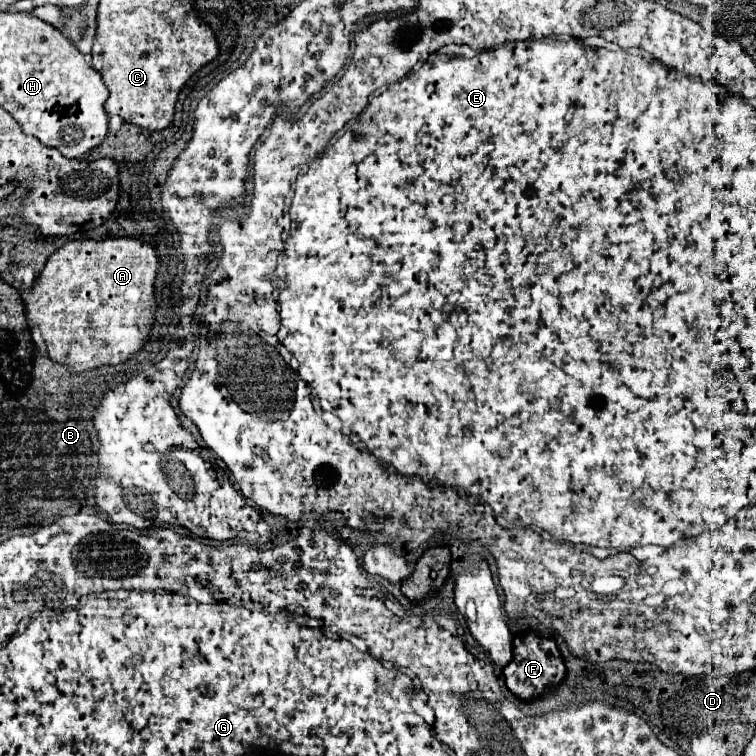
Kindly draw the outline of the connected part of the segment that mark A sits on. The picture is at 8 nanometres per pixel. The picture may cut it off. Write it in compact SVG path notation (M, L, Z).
M104 239L104 241L70 241L56 249L34 285L22 293L26 303L28 325L36 325L46 341L52 361L68 365L82 373L100 365L116 365L136 353L148 339L154 321L154 277L158 271L158 255L148 243L136 239Z

